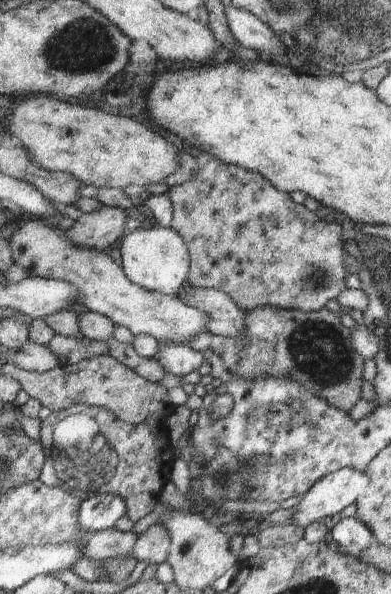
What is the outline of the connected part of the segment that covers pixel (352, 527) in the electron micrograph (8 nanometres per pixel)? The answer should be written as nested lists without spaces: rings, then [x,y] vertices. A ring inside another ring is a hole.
[[[355,517],[341,518],[330,533],[338,549],[354,558],[359,558],[369,546],[375,544],[370,529]]]

